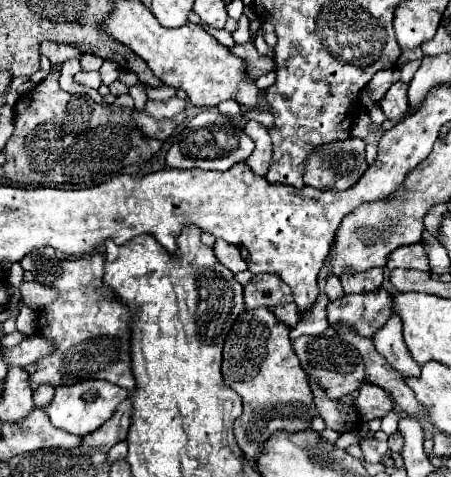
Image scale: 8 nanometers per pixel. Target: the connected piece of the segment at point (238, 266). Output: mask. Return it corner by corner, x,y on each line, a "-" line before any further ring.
216,241
212,249
214,249
214,253
216,253
216,259
218,259
224,267
228,267
232,273
246,271
246,261
242,259
240,249
234,249
234,245
226,245
226,241

